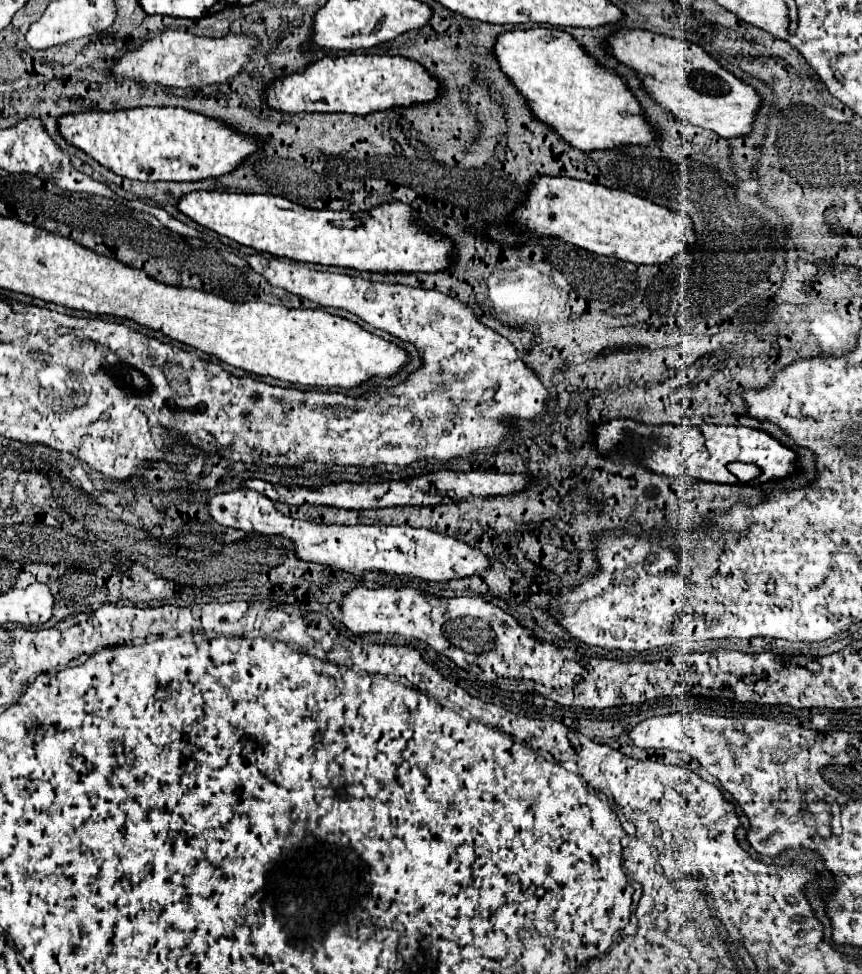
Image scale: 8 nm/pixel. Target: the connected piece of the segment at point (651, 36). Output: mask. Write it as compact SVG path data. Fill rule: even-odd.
M618 30L608 40L608 52L632 66L642 78L646 90L656 102L674 112L676 118L700 128L708 128L724 138L748 136L752 132L762 96L750 84L744 84L732 72L722 68L702 46L690 40L678 40L648 30Z

